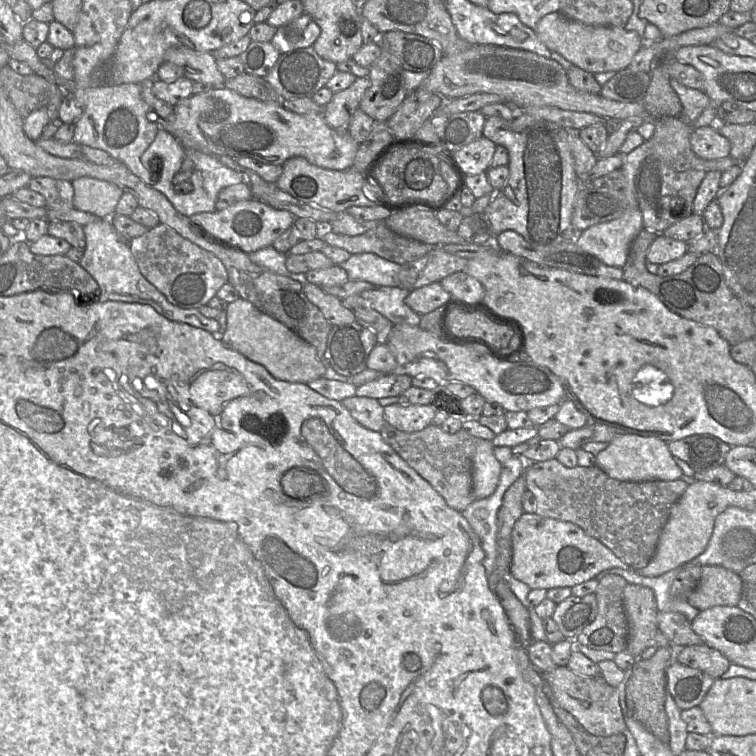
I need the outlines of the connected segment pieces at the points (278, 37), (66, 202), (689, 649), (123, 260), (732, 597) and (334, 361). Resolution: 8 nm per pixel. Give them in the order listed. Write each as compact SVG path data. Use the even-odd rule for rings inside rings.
M303 12L291 22L278 27L270 42L280 53L285 53L313 46L319 35L318 24L309 14Z
M45 176L32 177L27 187L44 196L48 209L68 211L74 208L72 181Z
M706 643L682 647L677 652L677 660L685 666L707 673L714 679L720 678L731 664L725 655Z
M110 219L98 220L83 226L86 246L79 264L93 277L99 287L99 296L94 301L122 301L140 303L152 306L158 313L171 321L186 323L202 328L212 334L219 332L216 319L203 316L198 308L183 308L171 304L141 273L138 264L130 250L128 241L115 229Z
M706 565L702 567L699 583L687 601L699 611L714 606L737 606L742 590L740 574L722 566Z
M357 322L333 326L327 338L326 359L335 372L353 377L366 368L368 356L376 344L375 333Z

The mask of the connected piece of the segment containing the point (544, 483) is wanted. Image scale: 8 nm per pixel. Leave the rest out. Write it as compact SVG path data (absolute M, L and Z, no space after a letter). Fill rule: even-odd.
M556 458L527 463L523 475L526 488L536 498L535 513L579 526L586 534L599 540L633 570L646 567L654 557L659 537L667 523L674 504L684 494L688 484L681 480L620 481L608 476L597 466L568 468Z

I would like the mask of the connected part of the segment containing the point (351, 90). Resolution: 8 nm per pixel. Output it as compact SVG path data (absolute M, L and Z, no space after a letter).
M356 77L348 88L333 94L331 101L323 108L323 116L331 128L347 132L354 111L369 85L367 77Z

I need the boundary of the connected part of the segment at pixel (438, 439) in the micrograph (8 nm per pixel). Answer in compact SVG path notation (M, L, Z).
M352 396L341 401L350 415L363 427L378 432L383 441L423 479L425 479L451 508L462 512L474 502L472 492L472 464L479 441L484 439L471 436L460 430L454 434L444 432L441 427L428 425L424 429L407 433L391 426L383 414L383 407L377 399Z

